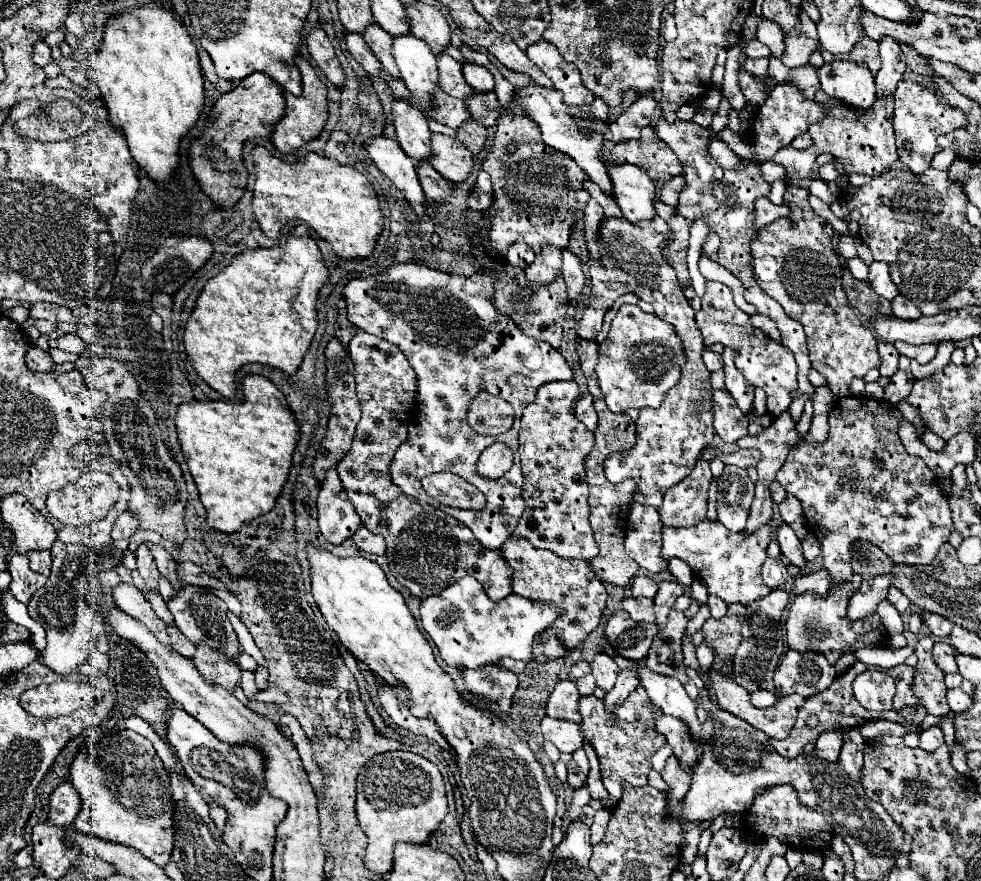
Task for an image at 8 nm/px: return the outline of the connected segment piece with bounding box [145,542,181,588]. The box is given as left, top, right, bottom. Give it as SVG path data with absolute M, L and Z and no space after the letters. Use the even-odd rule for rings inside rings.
M145 542L145 544L147 544L147 548L151 548L151 554L153 554L153 558L155 558L155 564L157 564L157 568L159 568L159 572L161 572L165 578L171 580L173 588L179 588L181 582L177 580L177 574L175 574L175 560L167 554L167 550L165 550L163 546L153 544L153 542Z

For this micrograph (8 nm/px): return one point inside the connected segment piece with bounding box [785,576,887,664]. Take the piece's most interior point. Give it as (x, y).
(813, 623)

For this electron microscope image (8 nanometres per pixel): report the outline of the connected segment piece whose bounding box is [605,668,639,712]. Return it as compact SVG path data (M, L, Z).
M627 668L627 670L621 670L619 676L617 676L617 682L613 686L611 692L607 692L605 696L605 706L607 710L615 710L635 688L639 686L639 678L635 676L635 668Z

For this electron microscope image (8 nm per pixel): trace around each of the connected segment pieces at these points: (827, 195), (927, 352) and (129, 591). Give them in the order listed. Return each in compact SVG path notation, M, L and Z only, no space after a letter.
M813 178L813 180L811 180L811 184L809 184L809 194L821 198L821 200L827 202L827 204L831 204L831 202L835 200L835 196L829 192L829 188L825 186L825 182L823 182L821 178Z
M895 342L895 348L899 350L899 354L905 354L905 356L917 360L919 364L925 364L925 362L929 362L937 354L939 344L919 344L919 346L915 346L915 344Z
M119 582L113 588L113 602L119 608L123 608L129 616L133 616L139 622L143 622L159 638L159 642L163 642L165 646L169 646L169 636L165 632L165 622L153 612L151 604L145 600L145 596L141 594L141 590L137 586Z

